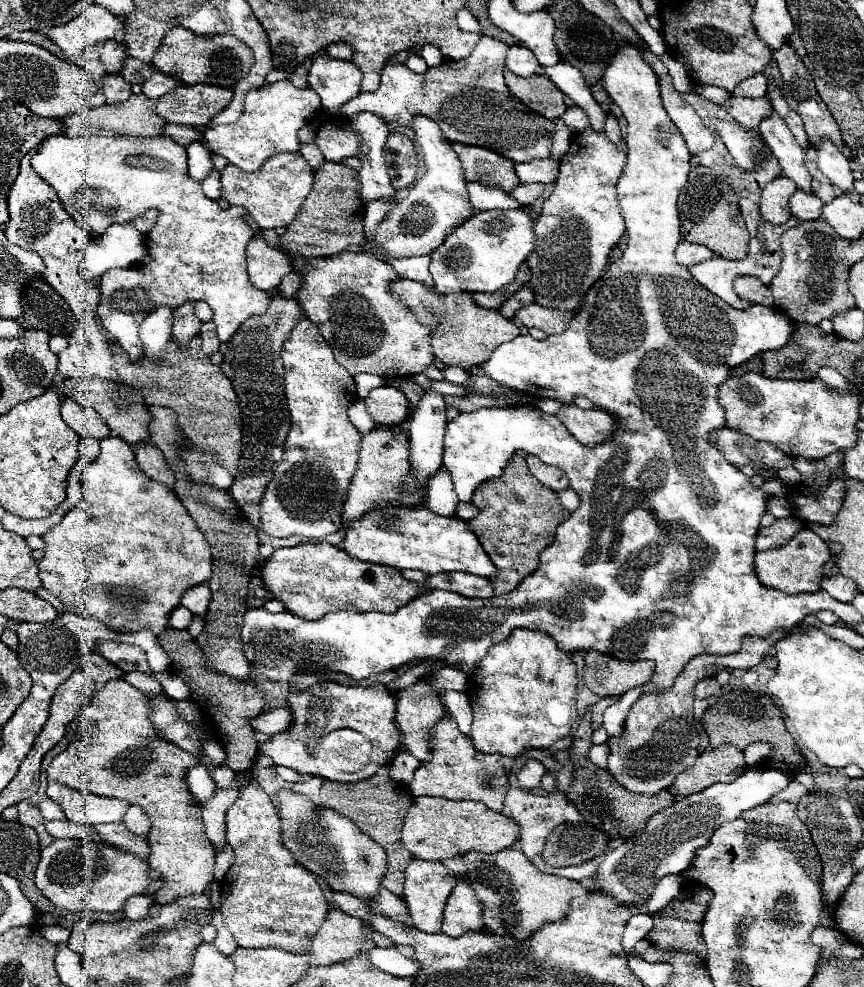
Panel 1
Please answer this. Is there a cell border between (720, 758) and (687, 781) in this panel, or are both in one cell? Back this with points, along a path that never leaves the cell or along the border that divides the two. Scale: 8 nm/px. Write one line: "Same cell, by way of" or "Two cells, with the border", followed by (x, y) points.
Same cell, by way of (710, 771), (701, 774)

